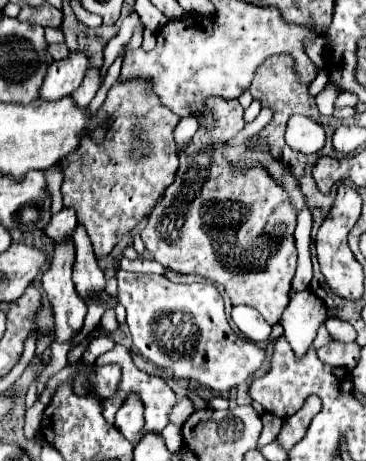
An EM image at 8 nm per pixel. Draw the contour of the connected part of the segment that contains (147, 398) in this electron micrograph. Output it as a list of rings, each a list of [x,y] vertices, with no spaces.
[[[117,345],[117,347],[113,347],[111,351],[99,355],[97,361],[95,361],[95,365],[107,365],[107,363],[117,363],[117,365],[121,365],[123,375],[121,375],[121,383],[119,383],[117,395],[115,395],[111,401],[103,401],[103,417],[109,421],[109,424],[113,425],[115,414],[119,411],[119,407],[125,403],[125,399],[127,399],[131,393],[137,393],[137,395],[141,397],[143,405],[145,405],[145,431],[147,431],[147,433],[151,433],[151,431],[161,431],[161,429],[169,423],[169,413],[171,413],[171,409],[175,407],[175,403],[177,403],[177,397],[175,397],[175,393],[171,391],[171,387],[169,387],[159,375],[149,375],[149,373],[137,369],[137,367],[133,365],[133,359],[131,359],[129,351],[127,351],[125,347],[121,347],[121,345]]]

